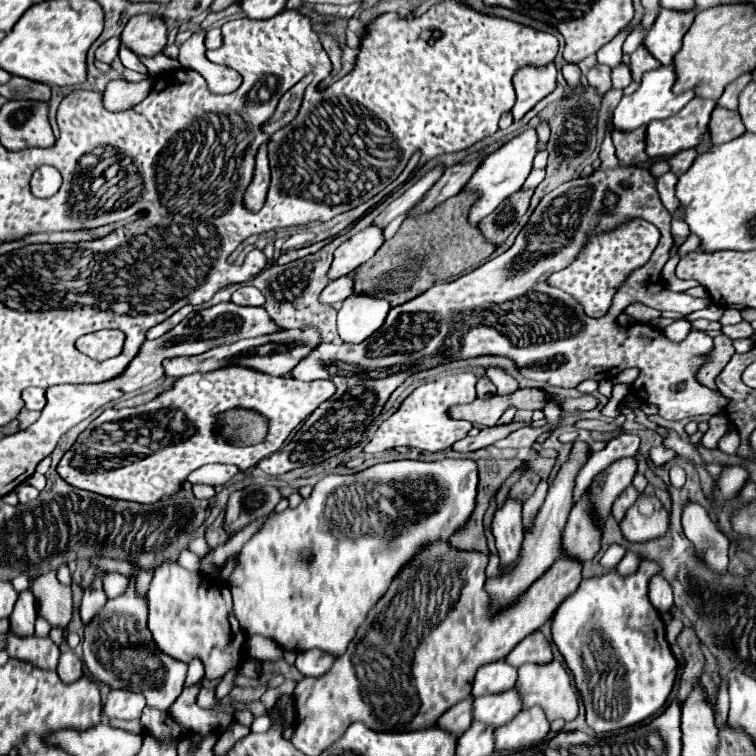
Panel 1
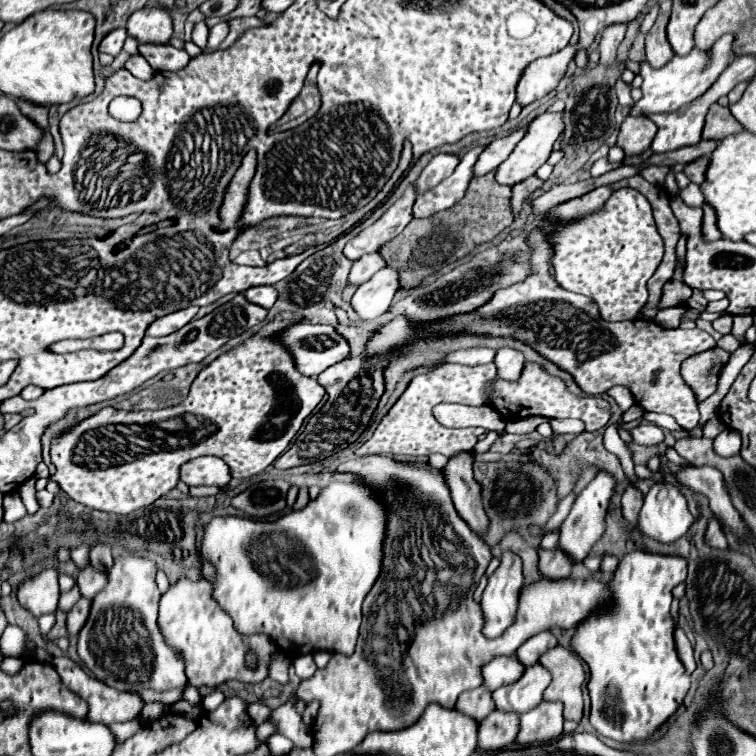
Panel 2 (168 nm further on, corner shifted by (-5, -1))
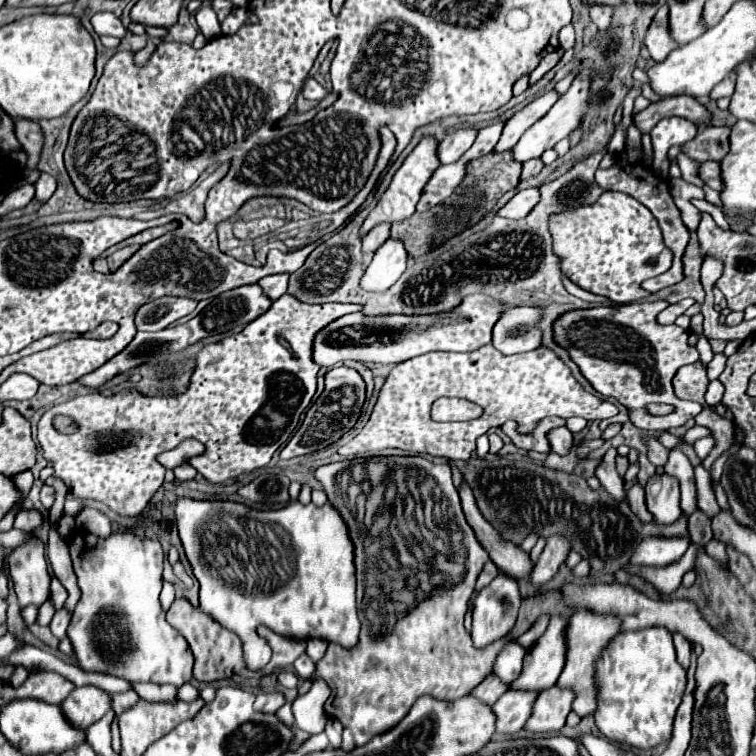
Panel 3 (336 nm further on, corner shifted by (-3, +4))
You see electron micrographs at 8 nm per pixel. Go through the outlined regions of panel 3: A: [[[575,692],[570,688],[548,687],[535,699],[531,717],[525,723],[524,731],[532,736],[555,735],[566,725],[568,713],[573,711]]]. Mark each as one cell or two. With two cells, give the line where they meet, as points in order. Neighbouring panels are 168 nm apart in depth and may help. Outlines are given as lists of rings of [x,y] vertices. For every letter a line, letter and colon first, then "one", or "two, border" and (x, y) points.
A: one

